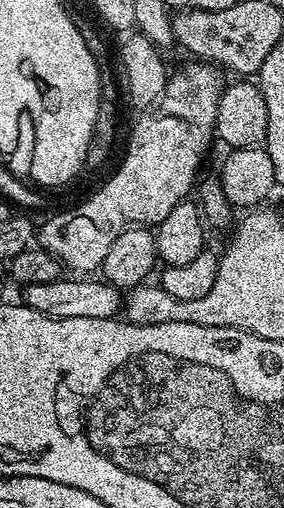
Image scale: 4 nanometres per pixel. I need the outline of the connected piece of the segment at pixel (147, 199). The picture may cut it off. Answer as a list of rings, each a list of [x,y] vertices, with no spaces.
[[[188,63],[192,64],[184,64],[177,72],[175,69],[169,75],[164,95],[158,101],[159,107],[164,107],[168,112],[148,110],[137,115],[140,117],[137,118],[136,125],[128,136],[128,149],[124,152],[124,161],[121,162],[120,169],[85,204],[50,217],[41,228],[39,225],[39,247],[60,261],[61,265],[68,267],[69,264],[70,267],[77,268],[80,271],[77,273],[80,274],[95,273],[106,258],[114,238],[118,238],[118,234],[122,234],[125,228],[160,224],[166,218],[166,214],[174,210],[174,206],[178,206],[193,195],[198,177],[201,175],[200,163],[203,162],[208,147],[214,144],[218,102],[224,93],[226,79],[224,80],[225,73],[214,64]]]

